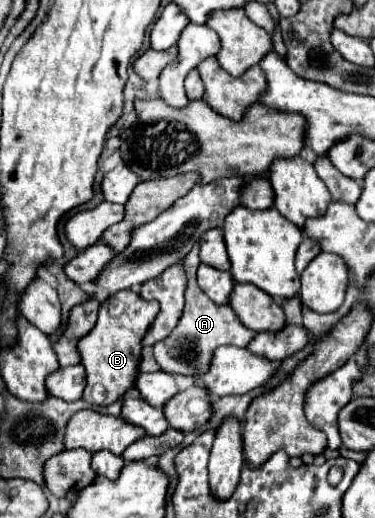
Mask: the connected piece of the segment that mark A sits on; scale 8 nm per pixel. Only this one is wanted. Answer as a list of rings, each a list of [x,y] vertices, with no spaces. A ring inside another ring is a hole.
[[[198,243],[192,247],[192,251],[184,257],[184,271],[186,271],[186,277],[188,277],[188,289],[186,289],[186,305],[184,305],[184,311],[182,311],[182,317],[176,325],[176,329],[162,341],[158,341],[154,345],[154,357],[158,361],[158,365],[162,367],[162,371],[166,373],[178,373],[178,375],[190,375],[190,377],[196,377],[196,375],[204,375],[204,371],[208,371],[210,363],[212,363],[212,351],[220,345],[236,345],[236,347],[246,347],[254,337],[256,333],[246,329],[240,319],[234,315],[232,307],[230,305],[216,305],[196,283],[196,269],[200,265],[200,259],[198,259]],[[180,345],[190,345],[190,349],[180,355],[180,357],[172,357],[172,349],[174,347],[180,347]]]

